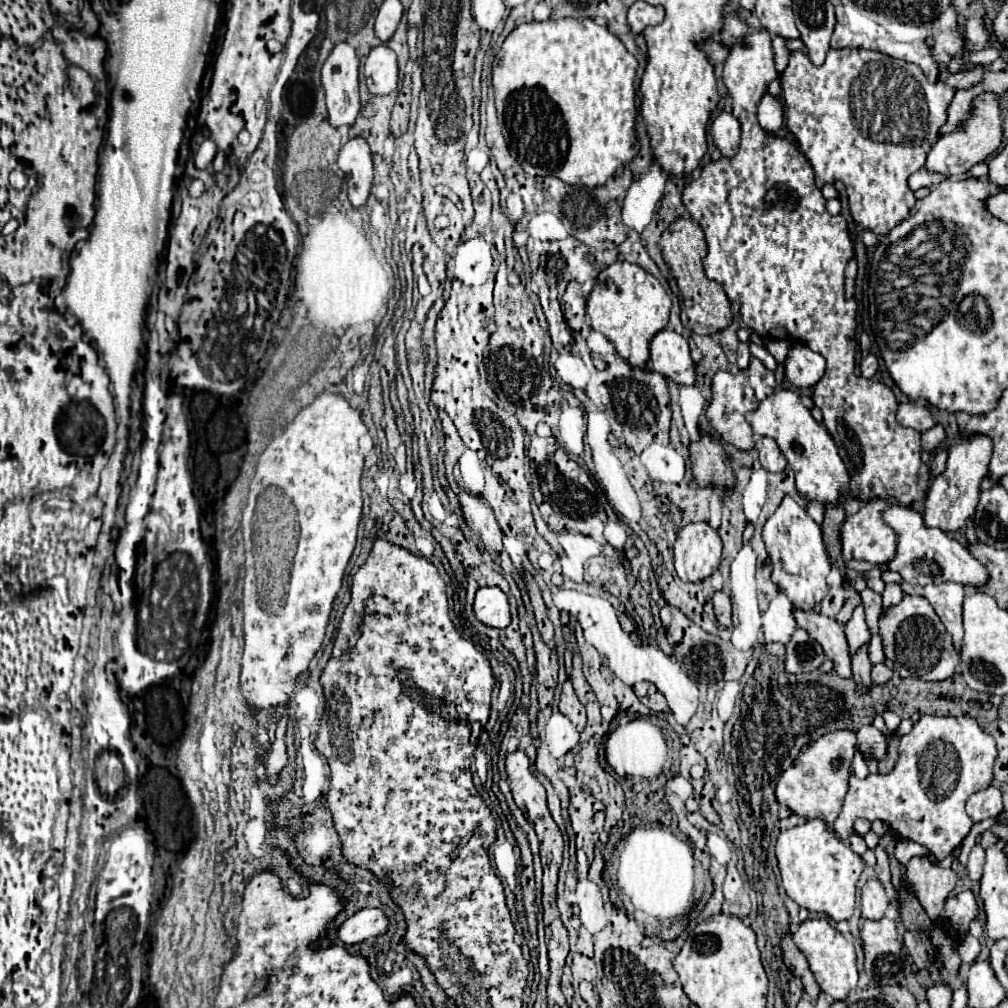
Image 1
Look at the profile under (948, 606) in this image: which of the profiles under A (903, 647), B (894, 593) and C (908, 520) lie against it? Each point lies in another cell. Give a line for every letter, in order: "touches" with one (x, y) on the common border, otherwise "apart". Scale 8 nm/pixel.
A: touches (939, 620)
B: apart
C: touches (944, 582)

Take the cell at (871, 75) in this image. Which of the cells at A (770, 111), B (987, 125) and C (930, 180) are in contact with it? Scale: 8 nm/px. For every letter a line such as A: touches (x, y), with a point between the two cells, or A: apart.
A: touches (784, 111)
B: touches (930, 150)
C: touches (910, 176)

